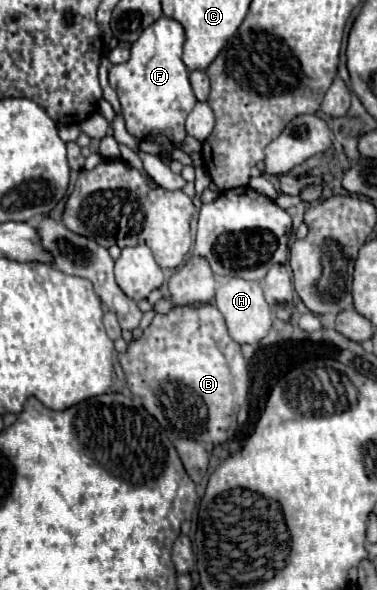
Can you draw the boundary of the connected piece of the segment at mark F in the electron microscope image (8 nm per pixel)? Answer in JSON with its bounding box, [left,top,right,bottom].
[110,17,198,165]

